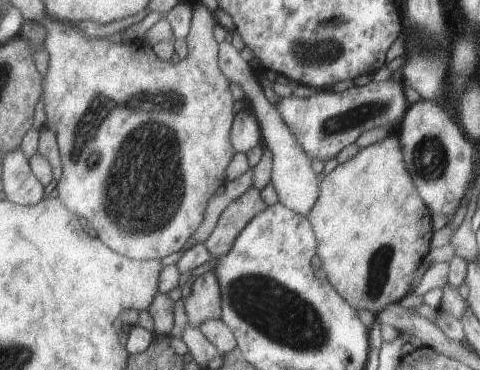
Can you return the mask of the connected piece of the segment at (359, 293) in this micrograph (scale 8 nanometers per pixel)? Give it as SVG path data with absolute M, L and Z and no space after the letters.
M398 131L391 132L389 136L385 136L385 138L381 139L379 142L375 142L375 144L371 144L371 146L361 148L353 158L350 158L343 164L338 164L332 172L325 175L322 182L319 184L319 190L319 198L317 198L317 202L315 202L307 217L316 236L316 254L318 254L322 262L323 270L327 275L325 276L326 281L329 282L329 284L331 284L331 286L333 286L333 288L335 288L356 311L369 310L369 312L377 314L377 312L381 312L385 306L399 303L399 301L412 291L411 284L413 284L413 280L415 280L415 272L419 270L421 264L424 264L423 259L431 250L429 244L431 243L435 227L432 222L432 213L429 208L425 206L425 202L423 202L409 174L409 170L407 170Z

